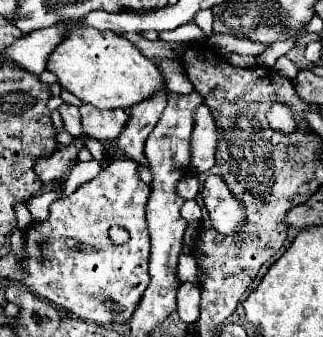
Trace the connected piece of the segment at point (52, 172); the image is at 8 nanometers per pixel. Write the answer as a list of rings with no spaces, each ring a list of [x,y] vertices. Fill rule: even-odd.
[[[75,139],[69,147],[61,147],[45,159],[35,159],[33,171],[43,181],[43,185],[51,185],[55,181],[61,181],[69,173],[69,169],[73,167],[73,163],[77,161],[77,151],[81,147],[83,147],[83,143],[79,139]]]

